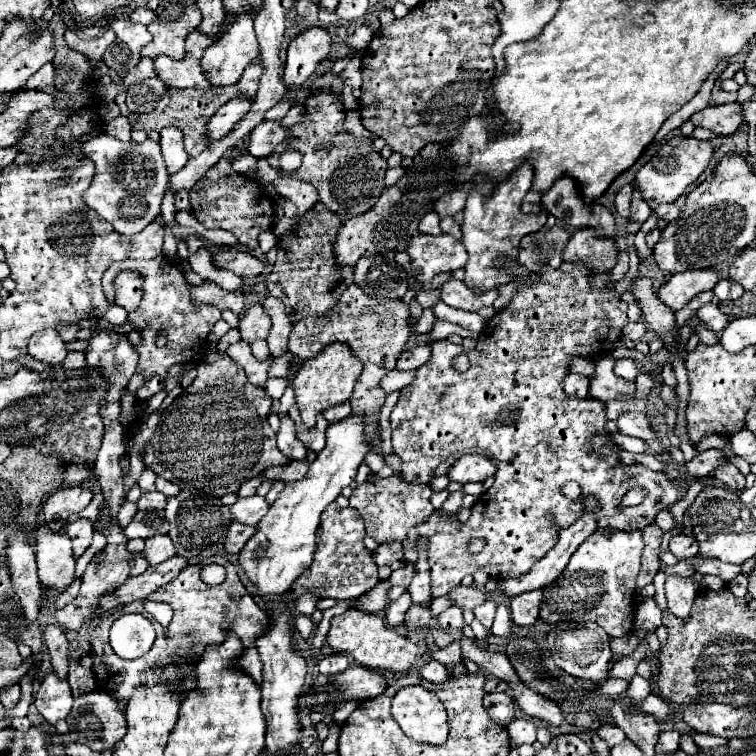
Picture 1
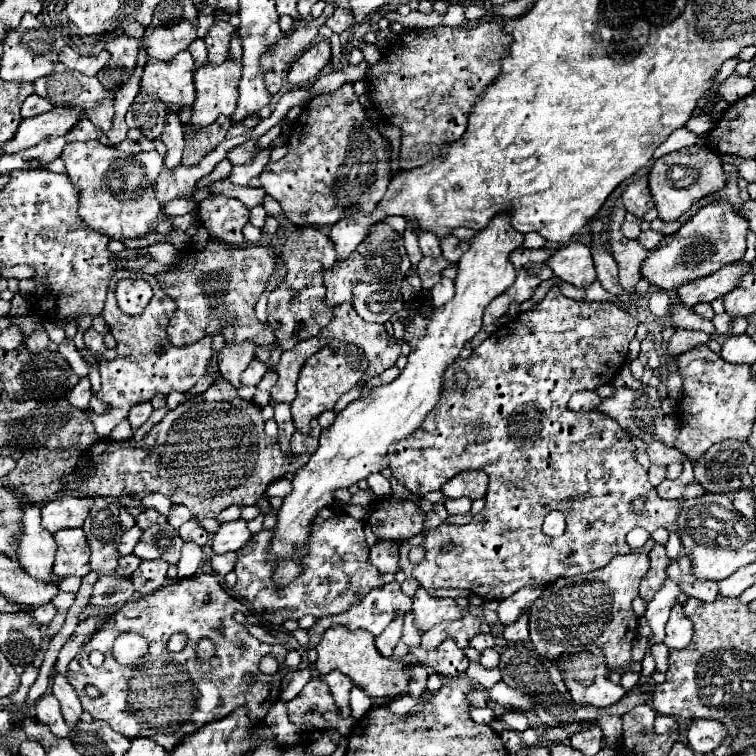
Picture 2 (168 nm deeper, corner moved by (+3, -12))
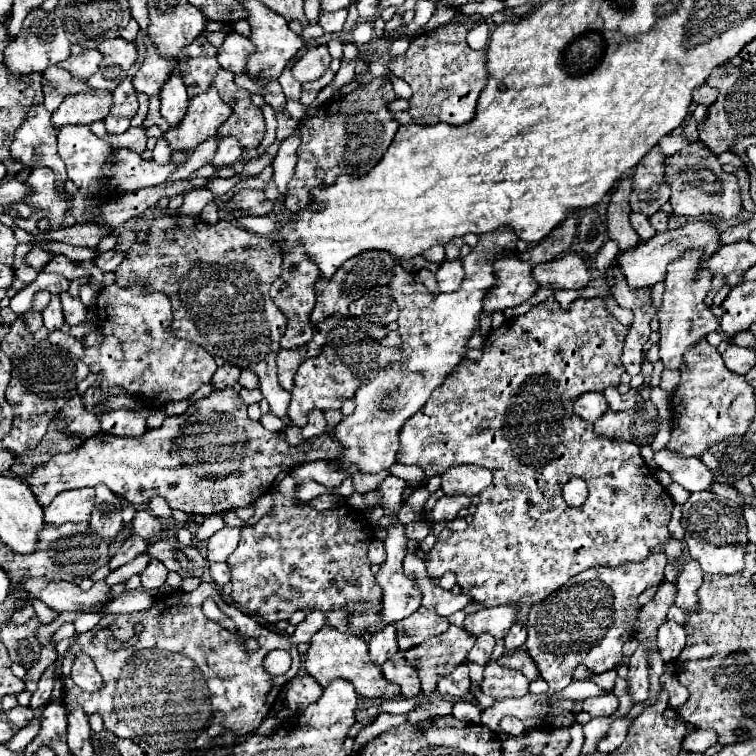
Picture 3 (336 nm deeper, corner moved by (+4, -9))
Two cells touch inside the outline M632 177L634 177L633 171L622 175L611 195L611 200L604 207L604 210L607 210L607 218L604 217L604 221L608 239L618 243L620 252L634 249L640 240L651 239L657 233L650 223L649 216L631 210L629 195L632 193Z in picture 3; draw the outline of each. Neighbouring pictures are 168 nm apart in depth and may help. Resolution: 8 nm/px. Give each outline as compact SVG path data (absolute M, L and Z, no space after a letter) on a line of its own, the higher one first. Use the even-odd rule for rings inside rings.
M633 171L622 175L614 193L611 195L611 200L604 207L604 210L607 210L607 218L604 217L604 221L608 239L618 243L620 252L634 249L640 243L640 237L633 230L629 220L630 212L632 212L629 204L629 195L632 193L632 177L634 177Z
M630 212L629 220L633 226L633 230L639 235L640 240L645 241L656 235L657 230L652 227L649 216L647 217L647 215L639 212Z

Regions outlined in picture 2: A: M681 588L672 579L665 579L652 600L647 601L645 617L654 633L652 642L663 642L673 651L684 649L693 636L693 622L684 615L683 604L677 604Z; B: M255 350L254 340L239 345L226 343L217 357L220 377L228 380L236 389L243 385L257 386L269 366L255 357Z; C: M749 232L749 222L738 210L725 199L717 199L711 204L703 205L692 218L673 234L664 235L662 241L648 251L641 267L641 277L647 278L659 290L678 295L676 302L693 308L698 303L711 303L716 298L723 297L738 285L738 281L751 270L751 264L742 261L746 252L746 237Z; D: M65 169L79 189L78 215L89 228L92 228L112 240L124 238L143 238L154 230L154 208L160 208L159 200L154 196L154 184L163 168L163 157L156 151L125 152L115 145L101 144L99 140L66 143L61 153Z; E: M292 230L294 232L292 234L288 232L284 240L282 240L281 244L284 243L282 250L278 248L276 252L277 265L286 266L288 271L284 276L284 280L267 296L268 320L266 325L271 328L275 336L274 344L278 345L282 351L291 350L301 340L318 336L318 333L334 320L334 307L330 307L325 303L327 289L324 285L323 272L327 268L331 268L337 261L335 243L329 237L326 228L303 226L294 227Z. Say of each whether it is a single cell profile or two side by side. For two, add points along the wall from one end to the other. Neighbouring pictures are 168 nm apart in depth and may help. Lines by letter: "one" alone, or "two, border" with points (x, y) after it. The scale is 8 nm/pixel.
A: two, border (676, 604), (670, 609), (664, 624), (663, 641)
B: two, border (254, 357), (241, 374), (240, 381), (243, 384)
C: two, border (741, 261), (728, 263), (714, 272), (683, 283), (674, 293)
D: one
E: one

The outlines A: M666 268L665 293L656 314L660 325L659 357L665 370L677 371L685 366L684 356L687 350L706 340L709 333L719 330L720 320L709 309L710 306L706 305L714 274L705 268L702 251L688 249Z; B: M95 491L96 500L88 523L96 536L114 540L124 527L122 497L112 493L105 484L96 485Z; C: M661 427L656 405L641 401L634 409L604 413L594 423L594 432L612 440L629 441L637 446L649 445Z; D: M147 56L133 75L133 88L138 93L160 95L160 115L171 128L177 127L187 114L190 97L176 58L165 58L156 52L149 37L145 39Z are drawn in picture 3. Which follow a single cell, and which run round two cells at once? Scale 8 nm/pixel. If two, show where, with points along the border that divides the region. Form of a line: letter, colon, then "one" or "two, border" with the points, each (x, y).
A: one
B: one
C: one
D: two, border (176, 69), (170, 73), (162, 84), (160, 94)

